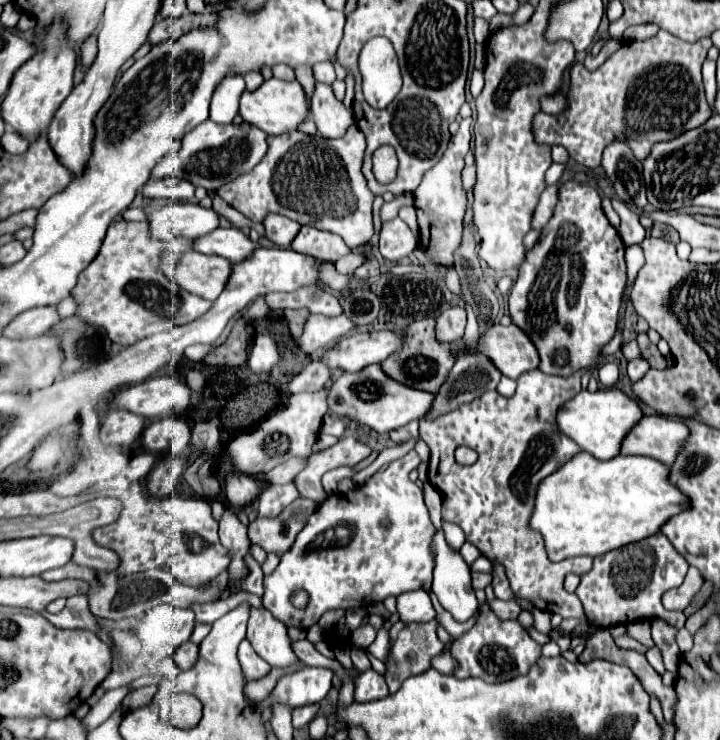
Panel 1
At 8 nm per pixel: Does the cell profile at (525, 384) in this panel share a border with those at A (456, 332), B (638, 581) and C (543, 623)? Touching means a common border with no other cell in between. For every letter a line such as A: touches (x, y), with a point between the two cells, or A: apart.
A: apart
B: touches (581, 603)
C: touches (542, 609)

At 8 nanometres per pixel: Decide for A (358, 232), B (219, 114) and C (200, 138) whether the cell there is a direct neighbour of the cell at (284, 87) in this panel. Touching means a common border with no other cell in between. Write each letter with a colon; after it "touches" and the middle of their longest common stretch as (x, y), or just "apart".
A: touches (282, 133)
B: touches (239, 100)
C: touches (260, 129)

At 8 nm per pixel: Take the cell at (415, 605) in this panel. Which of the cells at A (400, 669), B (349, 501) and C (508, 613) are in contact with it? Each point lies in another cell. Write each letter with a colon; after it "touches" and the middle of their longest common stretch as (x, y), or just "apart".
A: touches (417, 621)
B: touches (412, 590)
C: apart

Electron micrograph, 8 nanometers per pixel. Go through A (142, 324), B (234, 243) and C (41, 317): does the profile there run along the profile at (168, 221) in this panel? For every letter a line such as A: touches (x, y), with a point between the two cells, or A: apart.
A: touches (162, 239)
B: touches (205, 234)
C: apart

